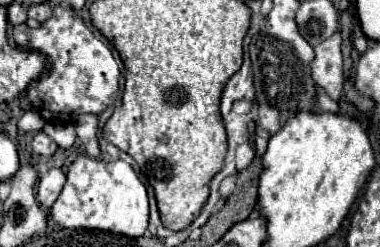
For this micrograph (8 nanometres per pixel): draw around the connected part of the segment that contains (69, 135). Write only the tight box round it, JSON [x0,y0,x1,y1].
[42,123,76,149]

